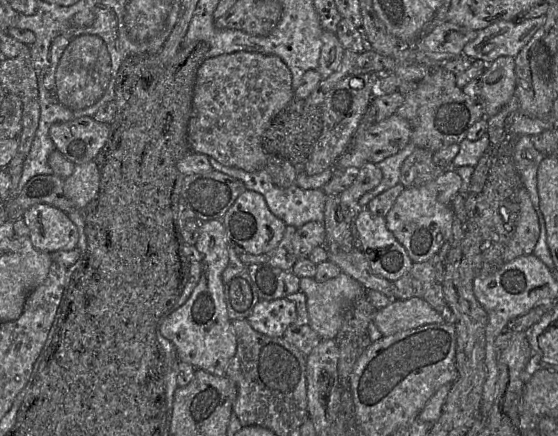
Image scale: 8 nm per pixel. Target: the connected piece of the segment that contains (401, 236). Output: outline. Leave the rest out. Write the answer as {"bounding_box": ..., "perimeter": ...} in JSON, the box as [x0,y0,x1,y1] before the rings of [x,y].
{"bounding_box":[386,169,461,263],"perimeter":[[[453,169],[445,170],[436,179],[416,187],[405,188],[386,218],[386,226],[406,249],[413,263],[422,263],[438,254],[449,240],[455,217],[452,199],[459,193],[461,176]]]}

